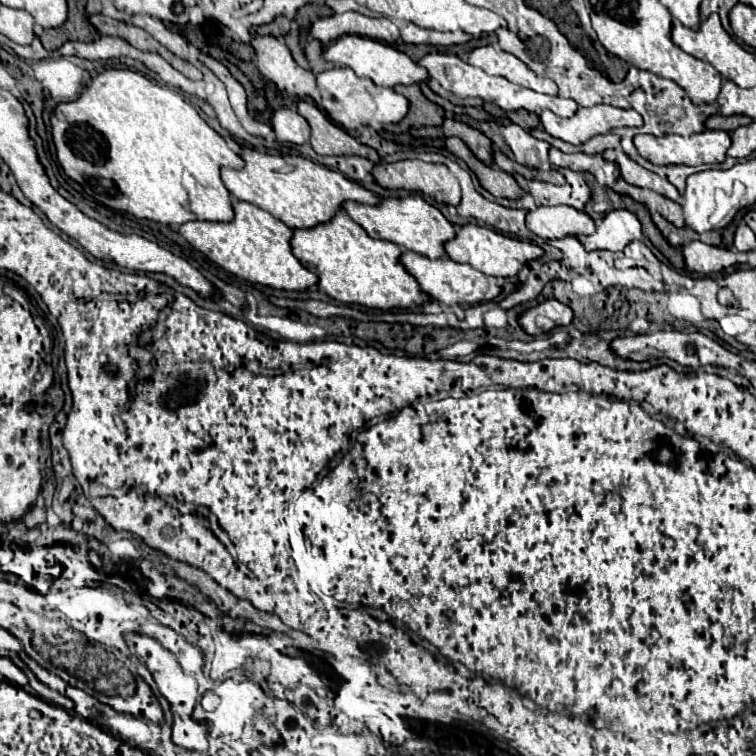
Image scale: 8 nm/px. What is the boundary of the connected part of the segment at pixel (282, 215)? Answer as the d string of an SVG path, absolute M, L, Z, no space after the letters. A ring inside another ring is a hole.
M243 149L241 159L245 161L243 169L239 171L221 169L221 181L227 187L227 191L235 199L247 201L271 213L289 229L307 229L319 223L327 223L341 209L341 203L347 199L355 199L365 205L379 203L377 195L367 191L359 183L347 179L339 171L317 165L311 159L301 155L273 157L269 153L255 149ZM277 169L280 170L277 171Z

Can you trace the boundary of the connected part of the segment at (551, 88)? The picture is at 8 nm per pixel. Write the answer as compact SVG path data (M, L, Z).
M491 45L487 47L479 47L475 51L471 51L469 55L469 63L483 69L487 75L499 75L505 77L521 87L533 89L537 93L545 93L545 95L557 95L557 85L553 79L549 77L541 77L537 73L533 73L523 61L519 61L515 55L505 53L505 51L497 51Z

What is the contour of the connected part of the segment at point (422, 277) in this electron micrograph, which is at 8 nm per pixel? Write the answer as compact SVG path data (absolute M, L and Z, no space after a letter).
M403 251L399 257L399 263L405 267L405 271L409 275L413 275L421 287L421 291L425 295L431 297L431 301L443 303L443 305L475 305L475 303L483 303L483 301L491 301L501 293L501 287L497 285L495 277L489 277L477 269L473 269L471 265L463 265L463 263L455 263L449 257L441 257L441 259L429 259L425 255L413 253L413 251Z

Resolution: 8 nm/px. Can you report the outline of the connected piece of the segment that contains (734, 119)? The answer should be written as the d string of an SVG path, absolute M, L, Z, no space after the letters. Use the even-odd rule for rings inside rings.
M713 115L705 121L705 127L707 129L723 129L723 131L729 131L733 133L737 127L743 127L743 125L749 125L753 119L751 117L745 117L745 115L731 115L731 117L725 117L725 115Z

